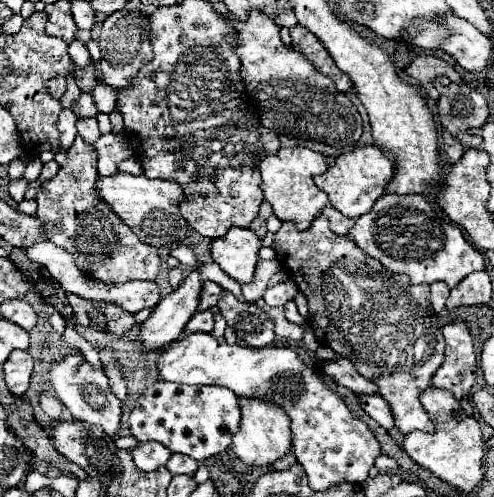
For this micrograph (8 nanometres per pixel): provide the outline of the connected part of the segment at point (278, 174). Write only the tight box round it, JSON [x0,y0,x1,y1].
[260,148,328,230]

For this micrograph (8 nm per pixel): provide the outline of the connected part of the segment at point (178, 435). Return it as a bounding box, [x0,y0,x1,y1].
[128,382,240,460]

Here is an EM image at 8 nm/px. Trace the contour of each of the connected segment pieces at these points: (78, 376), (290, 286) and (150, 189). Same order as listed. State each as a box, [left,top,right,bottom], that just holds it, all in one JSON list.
[[48,354,122,436],[264,280,298,306],[98,172,192,248]]

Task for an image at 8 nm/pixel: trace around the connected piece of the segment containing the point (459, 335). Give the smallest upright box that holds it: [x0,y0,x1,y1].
[432,320,476,414]

